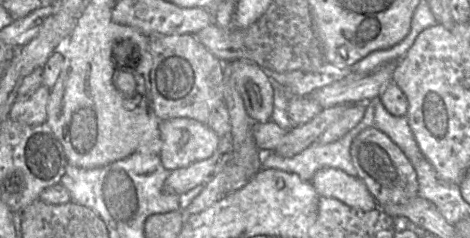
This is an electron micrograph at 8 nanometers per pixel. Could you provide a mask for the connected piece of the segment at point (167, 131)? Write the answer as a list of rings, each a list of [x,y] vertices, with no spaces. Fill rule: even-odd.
[[[190,118],[160,122],[163,166],[170,172],[211,157],[220,137],[206,124]]]

